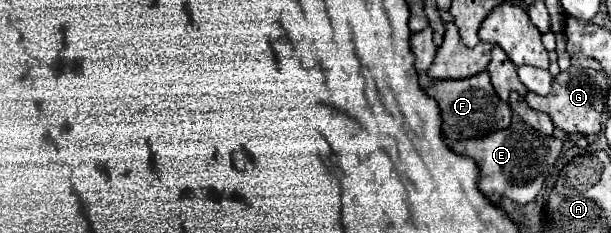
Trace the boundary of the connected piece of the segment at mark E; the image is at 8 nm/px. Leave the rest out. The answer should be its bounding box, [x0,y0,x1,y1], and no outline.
[450,121,562,205]

